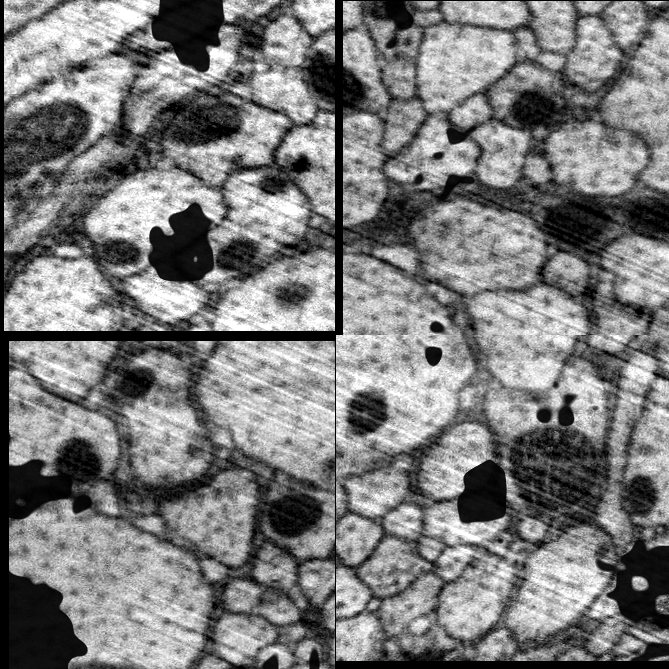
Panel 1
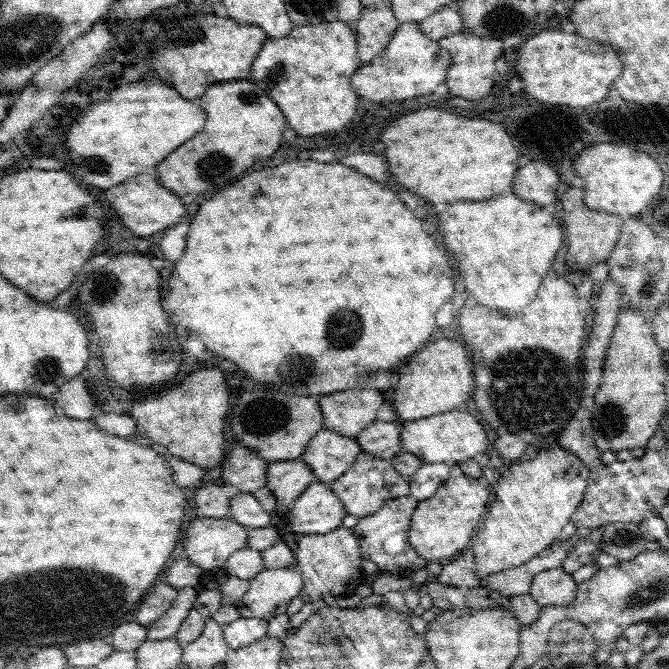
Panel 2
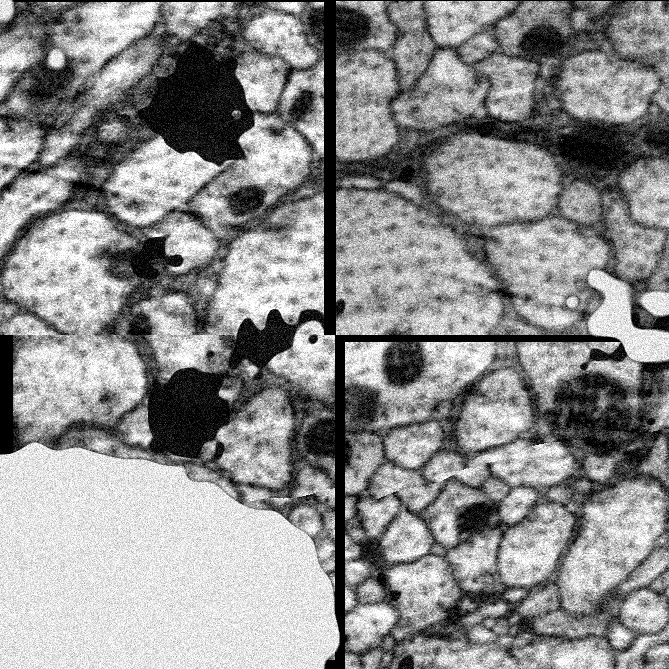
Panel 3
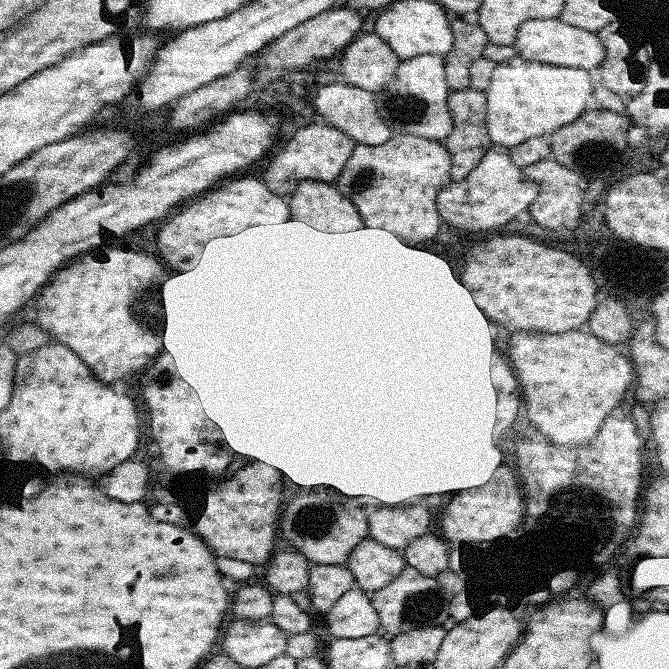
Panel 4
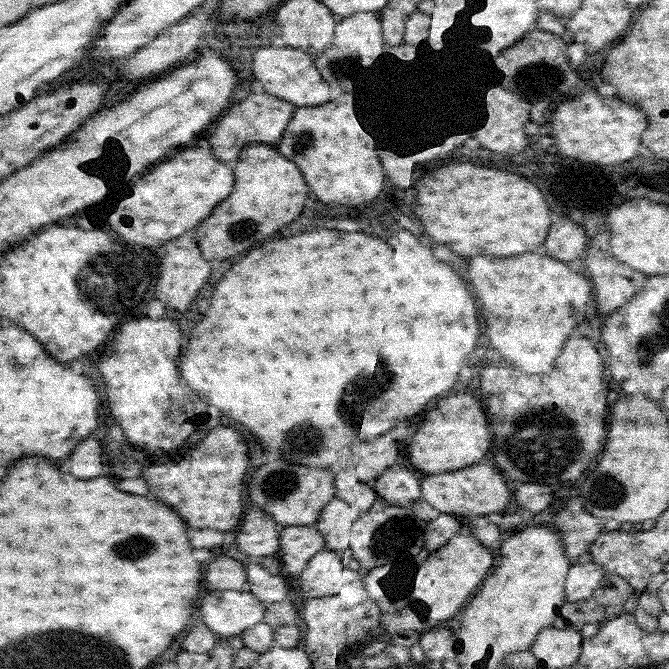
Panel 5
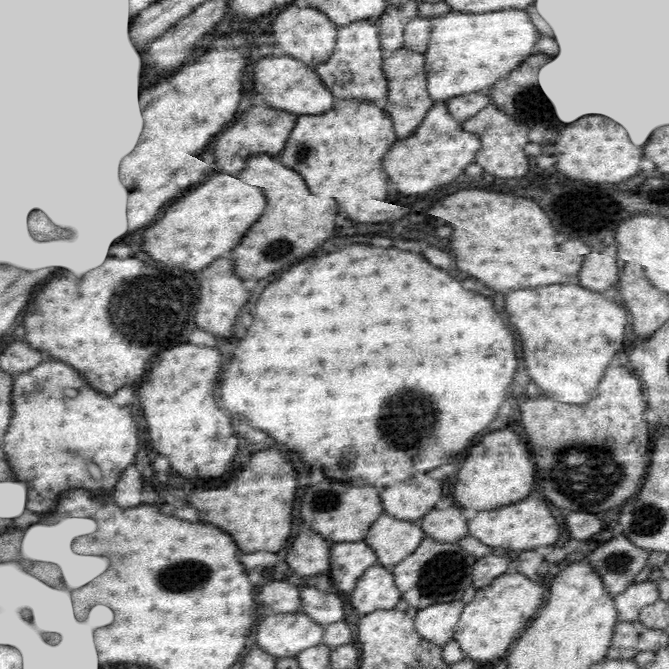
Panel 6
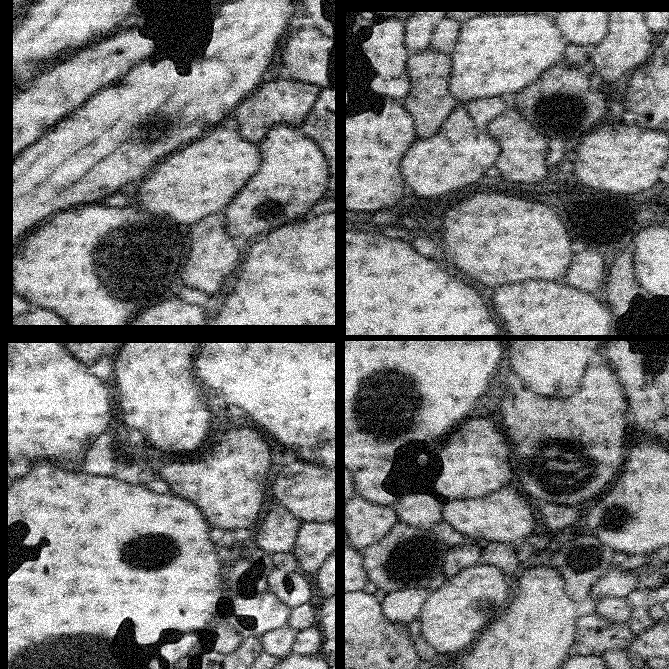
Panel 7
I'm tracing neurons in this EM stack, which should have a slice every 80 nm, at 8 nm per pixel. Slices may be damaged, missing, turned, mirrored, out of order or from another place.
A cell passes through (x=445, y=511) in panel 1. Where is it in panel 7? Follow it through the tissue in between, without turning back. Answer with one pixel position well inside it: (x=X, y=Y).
(x=503, y=516)

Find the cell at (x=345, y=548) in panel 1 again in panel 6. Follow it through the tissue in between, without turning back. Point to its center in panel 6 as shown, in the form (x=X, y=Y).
(x=392, y=540)

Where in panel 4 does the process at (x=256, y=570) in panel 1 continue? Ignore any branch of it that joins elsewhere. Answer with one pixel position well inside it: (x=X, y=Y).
(x=290, y=572)

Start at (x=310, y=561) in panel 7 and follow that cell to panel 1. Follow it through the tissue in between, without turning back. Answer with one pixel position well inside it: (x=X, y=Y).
(x=318, y=578)

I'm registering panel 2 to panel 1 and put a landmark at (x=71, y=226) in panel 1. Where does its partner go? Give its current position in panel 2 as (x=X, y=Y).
(x=41, y=136)

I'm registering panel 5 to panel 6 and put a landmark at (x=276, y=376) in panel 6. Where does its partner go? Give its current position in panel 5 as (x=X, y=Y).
(x=241, y=357)

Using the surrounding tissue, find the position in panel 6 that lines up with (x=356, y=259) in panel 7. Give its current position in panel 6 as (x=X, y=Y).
(x=374, y=274)

